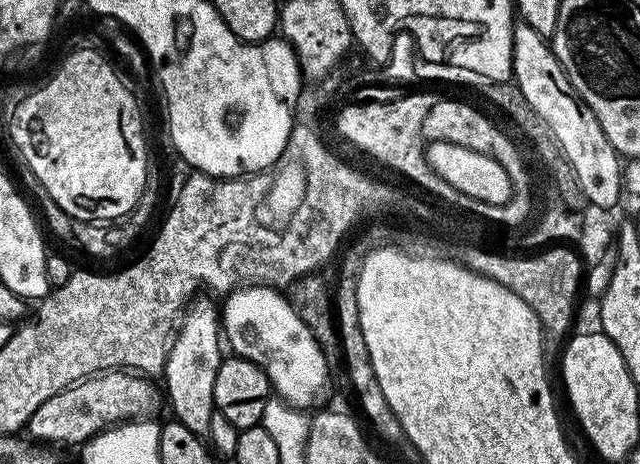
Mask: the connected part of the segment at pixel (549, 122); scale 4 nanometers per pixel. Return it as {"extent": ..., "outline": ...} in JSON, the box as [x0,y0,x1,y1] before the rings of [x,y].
{"extent":[513,21,624,209],"outline":[[[518,21],[514,24],[514,73],[513,82],[518,84],[520,93],[524,93],[524,101],[546,124],[546,130],[553,135],[554,140],[566,155],[566,160],[576,173],[576,181],[580,181],[580,189],[584,189],[584,197],[589,205],[600,205],[611,209],[617,208],[618,198],[624,195],[624,163],[617,151],[604,137],[604,129],[600,129],[600,121],[592,113],[592,109],[576,93],[572,81],[564,73],[560,61],[554,55],[554,48],[541,35],[532,29],[532,25]]]}

